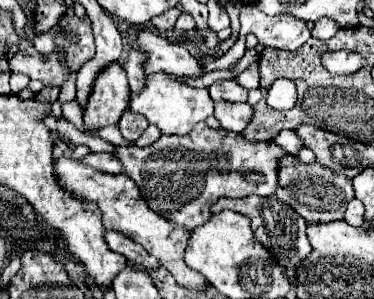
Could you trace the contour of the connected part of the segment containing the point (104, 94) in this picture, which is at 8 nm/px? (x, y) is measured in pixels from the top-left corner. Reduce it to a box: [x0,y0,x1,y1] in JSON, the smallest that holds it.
[84,61,130,131]

